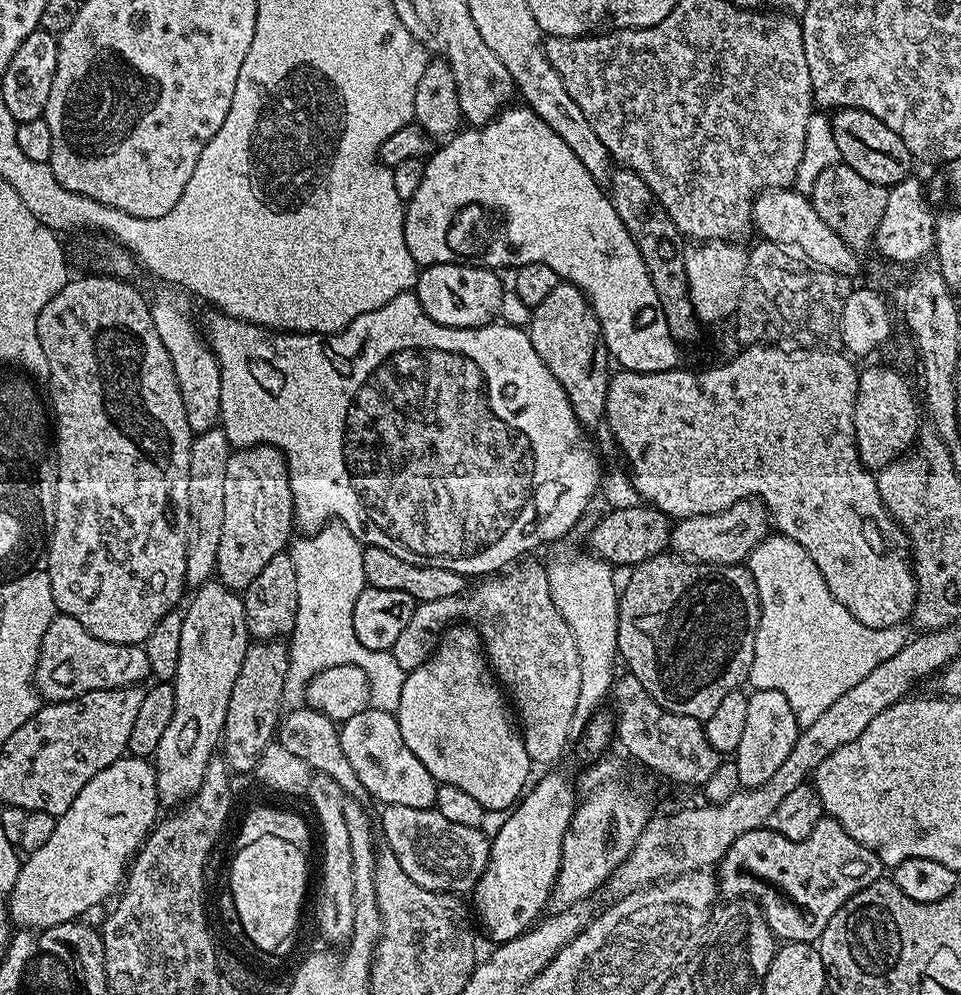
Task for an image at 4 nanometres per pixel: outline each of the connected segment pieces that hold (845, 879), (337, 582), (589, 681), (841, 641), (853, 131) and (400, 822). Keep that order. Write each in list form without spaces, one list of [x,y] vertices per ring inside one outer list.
[[[821,818],[818,822],[818,826],[814,826],[810,838],[806,838],[805,840],[791,840],[790,838],[786,838],[780,832],[773,832],[771,827],[768,826],[755,828],[746,834],[742,834],[738,838],[734,838],[730,850],[726,850],[726,854],[721,858],[718,865],[718,888],[723,895],[725,892],[725,894],[728,895],[728,898],[751,898],[753,901],[759,902],[764,911],[764,921],[770,926],[773,936],[784,942],[806,944],[819,941],[822,930],[826,930],[826,922],[830,922],[830,918],[834,918],[834,914],[837,910],[854,894],[858,894],[858,890],[870,886],[870,882],[881,879],[881,877],[885,875],[885,872],[886,865],[882,863],[882,861],[879,860],[870,849],[863,848],[861,844],[854,842],[854,838],[850,838],[850,836],[846,834],[846,830],[842,830],[842,826],[837,820]]]
[[[329,522],[316,532],[299,538],[290,544],[294,574],[298,574],[298,618],[288,644],[285,701],[299,701],[305,686],[320,672],[330,670],[330,666],[358,666],[372,687],[371,707],[396,713],[402,702],[406,673],[398,662],[394,662],[391,651],[366,650],[366,646],[358,642],[358,634],[354,634],[354,602],[358,602],[358,594],[366,587],[362,570],[365,545],[339,522]]]
[[[557,541],[552,547],[552,554],[545,561],[547,570],[547,582],[550,584],[550,596],[554,601],[554,606],[558,607],[563,621],[570,628],[574,635],[575,645],[578,649],[580,669],[582,670],[582,684],[579,686],[578,705],[575,707],[573,721],[571,722],[570,736],[572,740],[578,740],[584,733],[590,717],[596,709],[603,704],[611,691],[612,681],[615,679],[614,664],[618,662],[617,650],[617,606],[619,604],[618,582],[614,580],[615,572],[611,565],[605,563],[592,554],[580,556],[574,545],[568,544],[569,541]]]
[[[769,534],[764,541],[748,555],[746,561],[748,572],[754,578],[754,586],[758,586],[758,598],[760,599],[760,621],[756,627],[756,637],[754,638],[754,662],[750,666],[750,674],[747,683],[753,689],[778,690],[786,702],[790,702],[790,710],[794,710],[796,720],[801,726],[806,726],[814,722],[814,718],[819,718],[822,710],[826,710],[850,690],[850,686],[858,686],[874,666],[882,666],[886,658],[894,658],[898,650],[902,650],[906,643],[904,628],[871,628],[862,626],[830,594],[826,582],[822,578],[822,570],[790,538],[779,534]]]
[[[842,108],[831,113],[832,129],[834,130],[834,142],[838,145],[838,154],[842,163],[850,166],[866,182],[874,182],[891,186],[911,177],[914,170],[914,157],[910,154],[906,142],[886,126],[874,114],[866,114],[866,110],[857,108]]]
[[[386,804],[379,810],[378,828],[383,843],[394,854],[394,858],[398,858],[402,870],[406,870],[406,874],[418,882],[418,886],[426,886],[426,890],[435,892],[468,894],[475,889],[479,880],[483,880],[484,871],[488,869],[490,840],[479,828],[449,822],[436,812],[435,807]]]

